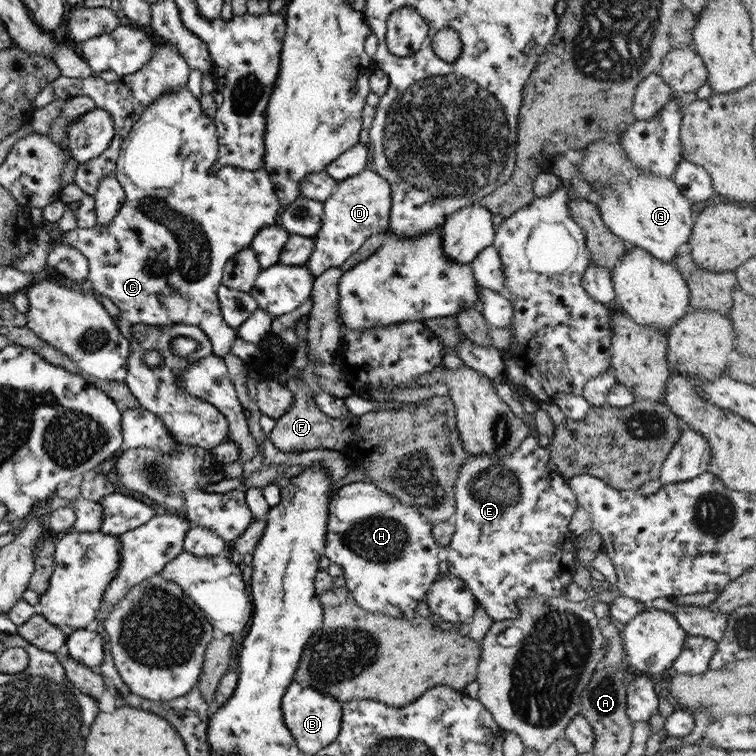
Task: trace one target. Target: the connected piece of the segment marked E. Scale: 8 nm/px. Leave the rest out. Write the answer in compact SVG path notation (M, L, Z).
M528 436L522 441L522 444L512 453L504 458L498 458L494 455L469 455L468 459L460 465L458 469L458 478L454 485L456 512L451 519L455 526L455 532L452 536L450 544L446 547L448 556L446 556L446 564L450 574L454 574L456 578L460 578L468 590L474 594L476 602L480 607L486 610L486 614L490 616L493 622L498 620L514 620L520 616L519 605L516 603L517 598L556 598L556 596L565 596L566 588L570 586L572 577L576 572L576 562L579 552L574 544L576 536L570 531L570 520L579 507L574 492L570 489L567 479L565 479L558 471L557 466L551 461L550 451L545 446L538 443L538 439Z

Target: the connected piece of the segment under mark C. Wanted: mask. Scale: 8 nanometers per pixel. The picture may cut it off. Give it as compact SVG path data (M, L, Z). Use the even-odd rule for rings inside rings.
M187 87L184 89L172 89L166 91L164 95L157 98L152 104L146 107L140 118L137 118L134 126L130 129L128 136L124 138L120 145L120 155L117 161L115 175L120 181L120 186L124 191L124 200L121 209L116 217L102 227L94 226L90 229L81 229L76 227L74 230L62 231L62 236L58 240L51 240L50 246L56 243L67 244L80 250L87 258L89 264L89 274L87 280L90 285L96 289L96 292L110 298L120 310L122 318L131 321L131 324L148 324L156 326L164 325L190 325L197 326L208 335L213 346L213 354L223 357L230 353L232 341L236 339L237 330L230 328L222 318L222 311L218 300L218 288L221 286L223 268L240 250L250 247L252 238L256 236L258 230L264 226L277 224L278 212L280 212L280 198L276 196L275 186L272 184L272 178L264 168L258 170L244 170L244 168L226 166L220 167L218 171L212 171L212 164L217 161L219 156L219 144L217 141L217 128L214 121L210 119L200 107L199 98L195 97Z

